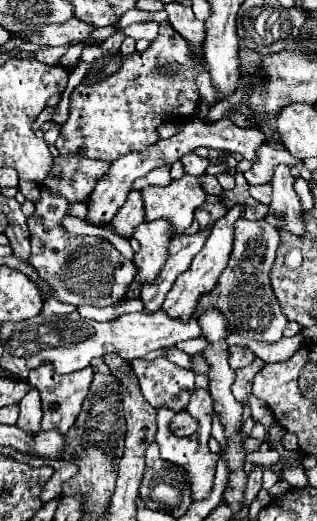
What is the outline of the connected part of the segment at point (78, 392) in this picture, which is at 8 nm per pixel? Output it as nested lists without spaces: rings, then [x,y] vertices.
[[[41,363],[37,369],[31,369],[27,381],[31,381],[39,393],[41,393],[41,403],[43,403],[43,421],[41,421],[41,429],[49,431],[49,429],[59,429],[61,433],[67,433],[67,429],[75,423],[83,399],[87,397],[91,379],[93,379],[95,371],[93,367],[71,373],[71,375],[55,375],[55,371],[51,371],[51,363]]]

